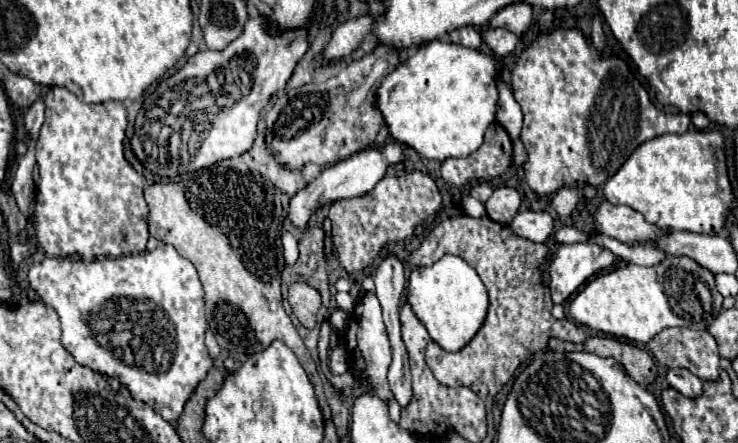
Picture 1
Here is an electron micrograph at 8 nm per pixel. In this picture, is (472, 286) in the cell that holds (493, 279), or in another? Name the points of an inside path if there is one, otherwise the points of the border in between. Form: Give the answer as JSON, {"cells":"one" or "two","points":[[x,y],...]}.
{"cells":"two","points":[[464,260],[476,270],[480,279],[484,282],[489,297],[488,310]]}

